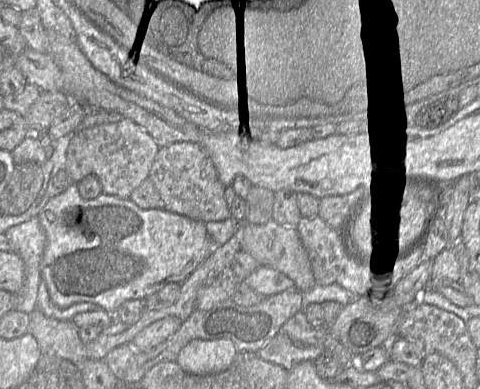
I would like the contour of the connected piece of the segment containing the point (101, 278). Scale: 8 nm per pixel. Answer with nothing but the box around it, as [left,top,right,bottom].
[38,183,214,313]

